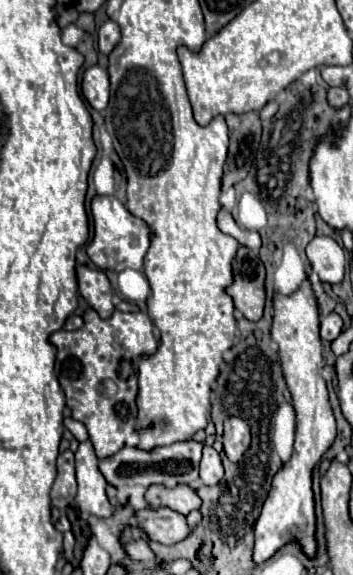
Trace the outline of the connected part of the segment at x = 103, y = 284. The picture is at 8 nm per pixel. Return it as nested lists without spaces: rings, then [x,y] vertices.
[[[78,266],[78,286],[84,300],[100,314],[100,318],[110,318],[114,312],[112,286],[104,272],[92,270],[88,266]]]

